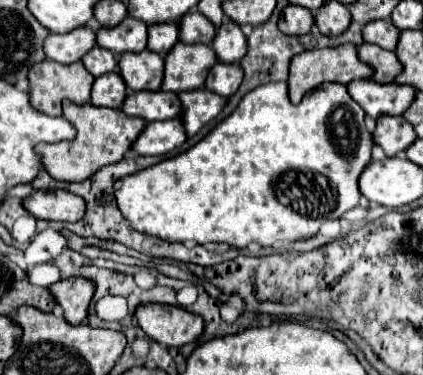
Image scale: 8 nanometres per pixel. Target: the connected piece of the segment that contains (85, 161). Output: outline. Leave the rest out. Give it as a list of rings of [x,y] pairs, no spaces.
[[[70,100],[64,102],[64,118],[68,118],[68,122],[78,130],[76,138],[58,144],[38,144],[38,154],[42,156],[44,168],[52,178],[62,182],[84,182],[94,172],[98,172],[98,168],[122,160],[124,154],[132,148],[134,140],[146,128],[146,122],[142,118],[126,116],[122,110],[98,108],[92,104],[76,106]]]

